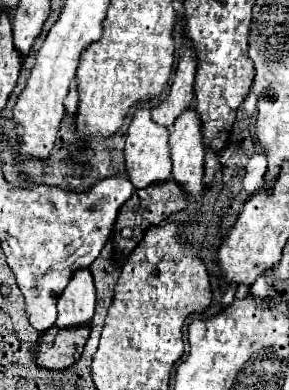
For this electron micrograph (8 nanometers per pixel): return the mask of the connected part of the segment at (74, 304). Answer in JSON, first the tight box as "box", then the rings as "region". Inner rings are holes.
{"box":[55,270,95,328],"region":[[[77,270],[59,298],[59,316],[55,326],[77,328],[91,324],[95,312],[95,286],[89,270]]]}

